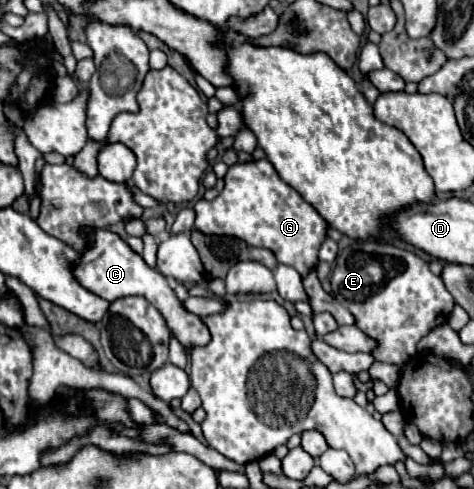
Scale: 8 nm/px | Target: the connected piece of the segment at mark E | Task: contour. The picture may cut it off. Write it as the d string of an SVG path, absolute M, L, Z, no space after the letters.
M357 241L337 255L331 289L335 299L355 315L355 325L379 343L381 349L375 349L371 355L377 361L399 367L417 353L417 343L429 331L447 323L455 307L441 277L429 271L427 261L411 251L375 241Z

